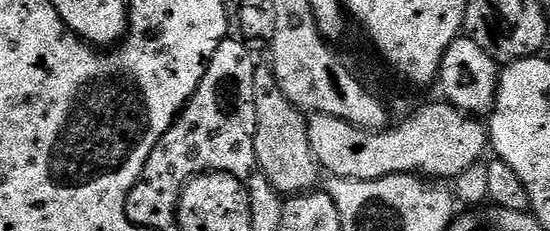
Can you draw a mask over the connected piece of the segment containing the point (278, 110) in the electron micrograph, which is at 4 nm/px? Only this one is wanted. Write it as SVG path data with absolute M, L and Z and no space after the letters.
M258 66L253 83L254 110L256 111L256 133L254 154L260 172L274 186L274 190L285 197L307 194L317 187L318 165L312 156L308 137L308 121L305 113L290 103L282 94L277 78L266 66Z

